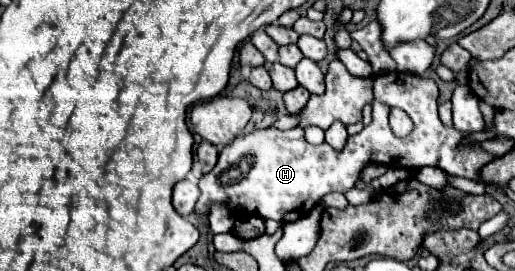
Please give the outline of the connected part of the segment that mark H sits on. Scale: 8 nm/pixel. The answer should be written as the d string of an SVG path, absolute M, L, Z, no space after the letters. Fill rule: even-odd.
M384 72L374 78L374 116L368 126L356 136L348 136L348 142L342 152L334 152L326 142L320 146L312 146L304 140L304 130L302 128L292 128L292 130L276 130L276 128L264 128L264 130L254 130L250 134L234 138L232 144L228 144L218 158L218 164L214 166L212 172L204 174L198 182L200 186L200 198L196 202L194 214L196 216L206 216L210 212L210 206L220 202L226 204L232 212L244 212L244 214L258 214L262 218L272 218L278 222L292 222L300 218L300 214L308 214L312 206L316 206L326 194L330 192L348 192L354 188L362 168L370 162L394 166L396 160L400 158L400 166L406 170L412 168L422 168L422 166L438 166L444 172L452 176L462 176L470 180L478 180L478 172L488 160L492 160L490 154L482 152L478 144L468 144L464 148L458 148L460 140L464 134L460 134L454 128L444 128L440 118L438 118L438 86L432 80L426 80L422 76L414 74L400 74L400 72ZM392 106L402 108L412 120L414 120L414 130L406 138L394 136L390 124L388 124L388 112Z

